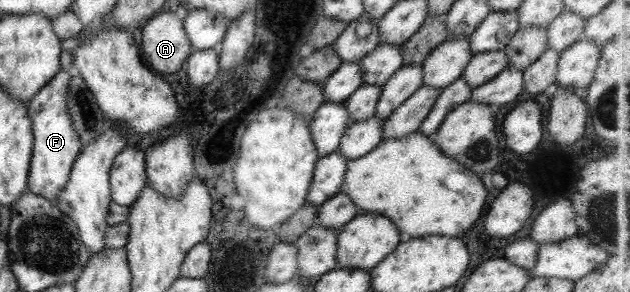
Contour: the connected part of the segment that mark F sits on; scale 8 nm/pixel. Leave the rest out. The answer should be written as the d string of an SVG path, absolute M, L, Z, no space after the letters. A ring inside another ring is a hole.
M61 69L40 88L27 102L26 114L32 122L32 152L28 169L27 189L54 203L58 193L68 183L72 163L80 150L80 141L72 127L72 120L66 109L68 82L76 78L72 71Z

